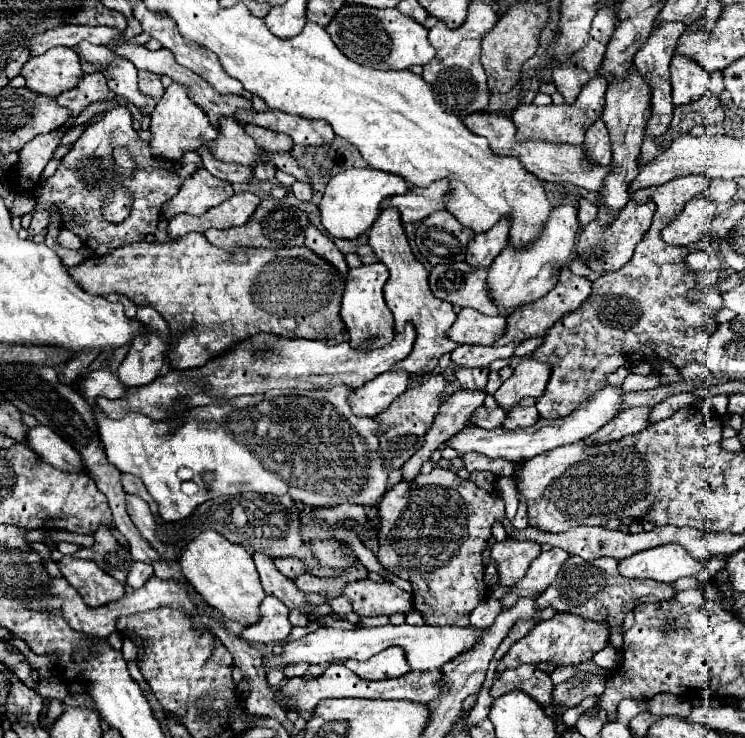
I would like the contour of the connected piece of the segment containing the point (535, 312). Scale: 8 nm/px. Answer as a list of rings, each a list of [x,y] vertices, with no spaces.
[[[564,268],[560,272],[560,278],[558,278],[558,284],[540,300],[516,310],[512,316],[508,316],[508,326],[506,326],[506,332],[494,342],[494,346],[504,346],[504,344],[510,344],[510,342],[522,342],[526,338],[538,338],[538,336],[544,336],[546,330],[558,322],[564,314],[568,312],[574,312],[592,292],[592,284],[586,280],[586,278],[580,278],[576,274],[568,276],[568,268]]]

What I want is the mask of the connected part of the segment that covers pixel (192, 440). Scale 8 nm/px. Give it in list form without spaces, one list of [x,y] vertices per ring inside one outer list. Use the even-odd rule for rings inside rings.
[[[108,368],[94,370],[80,380],[80,394],[92,404],[92,410],[98,418],[98,430],[102,444],[108,454],[108,462],[120,468],[120,472],[128,472],[138,476],[150,496],[158,502],[160,516],[164,520],[182,520],[188,518],[198,504],[232,494],[288,494],[292,500],[302,500],[310,506],[326,506],[326,504],[362,504],[374,506],[386,492],[388,470],[378,456],[378,436],[374,430],[380,430],[382,424],[376,424],[374,418],[358,418],[348,408],[350,388],[334,388],[330,390],[310,390],[310,392],[284,392],[272,390],[268,396],[254,398],[238,398],[228,404],[212,404],[204,408],[192,408],[190,414],[176,428],[170,422],[152,422],[142,414],[128,414],[122,420],[106,418],[96,406],[94,400],[98,396],[122,396],[128,388],[122,386],[118,376]],[[182,468],[192,470],[192,479],[184,481],[178,472]]]

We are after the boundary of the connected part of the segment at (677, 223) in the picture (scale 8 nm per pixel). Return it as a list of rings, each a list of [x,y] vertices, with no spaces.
[[[692,198],[684,210],[672,220],[670,224],[664,226],[662,230],[662,240],[670,246],[688,246],[692,242],[698,242],[706,226],[712,222],[716,216],[716,206],[706,200],[706,198]]]

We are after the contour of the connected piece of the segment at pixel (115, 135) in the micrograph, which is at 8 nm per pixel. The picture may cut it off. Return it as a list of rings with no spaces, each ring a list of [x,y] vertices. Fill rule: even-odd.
[[[118,106],[114,110],[108,110],[98,122],[90,122],[88,128],[82,132],[82,136],[72,144],[72,150],[62,158],[58,170],[48,178],[40,178],[40,182],[34,188],[36,206],[32,210],[32,222],[28,226],[28,234],[30,236],[40,234],[48,226],[52,210],[58,210],[62,228],[74,232],[96,254],[106,254],[120,246],[142,242],[148,234],[154,234],[156,224],[160,220],[162,204],[168,202],[172,196],[176,196],[184,178],[190,176],[194,170],[196,170],[194,164],[174,162],[172,166],[172,162],[162,162],[154,158],[150,154],[148,142],[138,138],[136,130],[132,128],[132,116],[128,108]],[[116,146],[126,146],[138,164],[138,170],[124,180],[134,192],[132,214],[124,224],[110,224],[100,214],[106,186],[110,186],[110,182],[114,180],[112,150]]]

